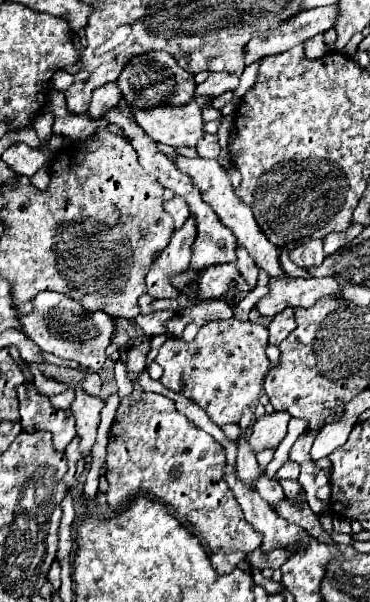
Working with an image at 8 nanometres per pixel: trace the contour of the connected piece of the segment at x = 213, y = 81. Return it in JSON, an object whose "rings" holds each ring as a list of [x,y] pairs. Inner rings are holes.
{"rings":[[[213,72],[205,82],[203,88],[205,92],[199,92],[199,88],[195,90],[197,96],[219,96],[227,90],[235,90],[239,84],[238,76],[231,76],[228,72]]]}

